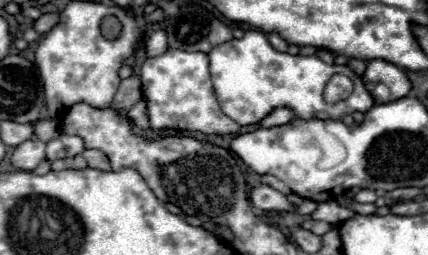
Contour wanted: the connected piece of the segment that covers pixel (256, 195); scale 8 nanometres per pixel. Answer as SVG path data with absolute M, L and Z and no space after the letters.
M256 186L252 192L250 192L250 202L254 204L254 208L258 210L264 210L264 212L270 212L270 210L276 210L276 212L282 212L282 210L294 210L292 204L286 200L284 194L276 192L274 188L270 186Z

